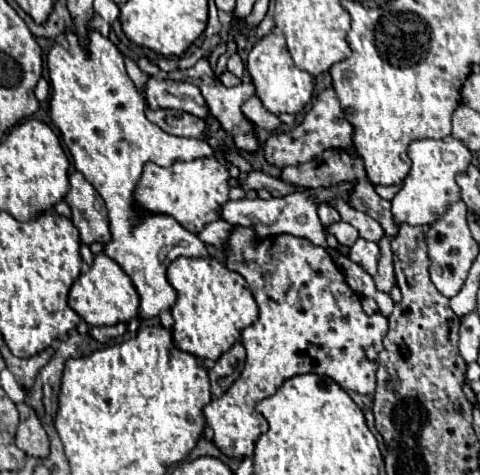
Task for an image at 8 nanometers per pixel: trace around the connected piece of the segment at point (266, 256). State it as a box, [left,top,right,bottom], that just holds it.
[203,225,389,459]

